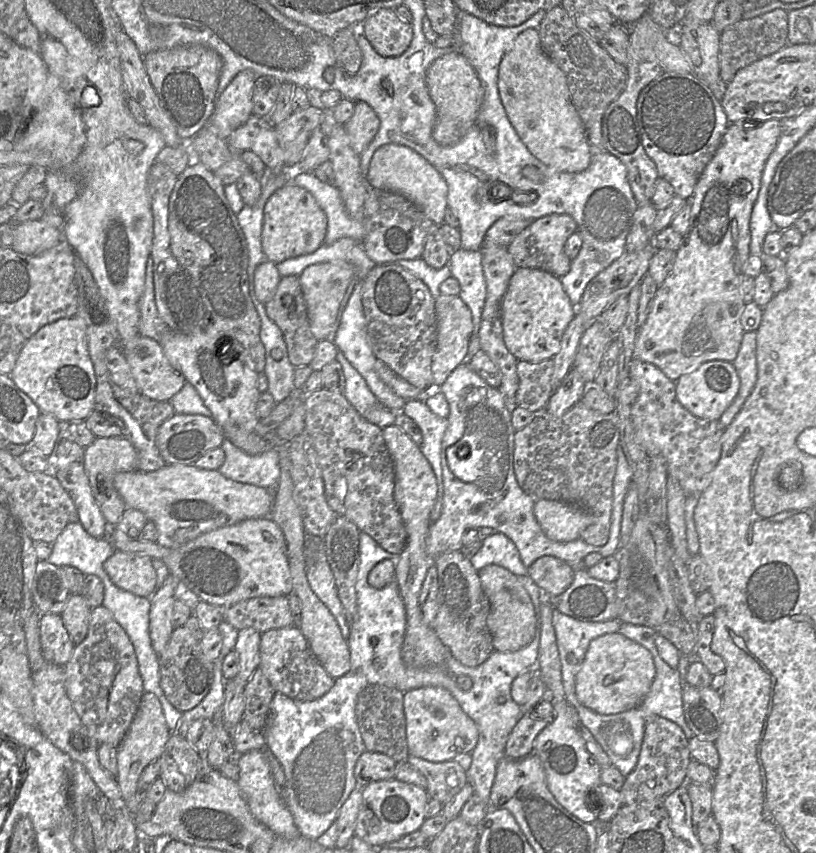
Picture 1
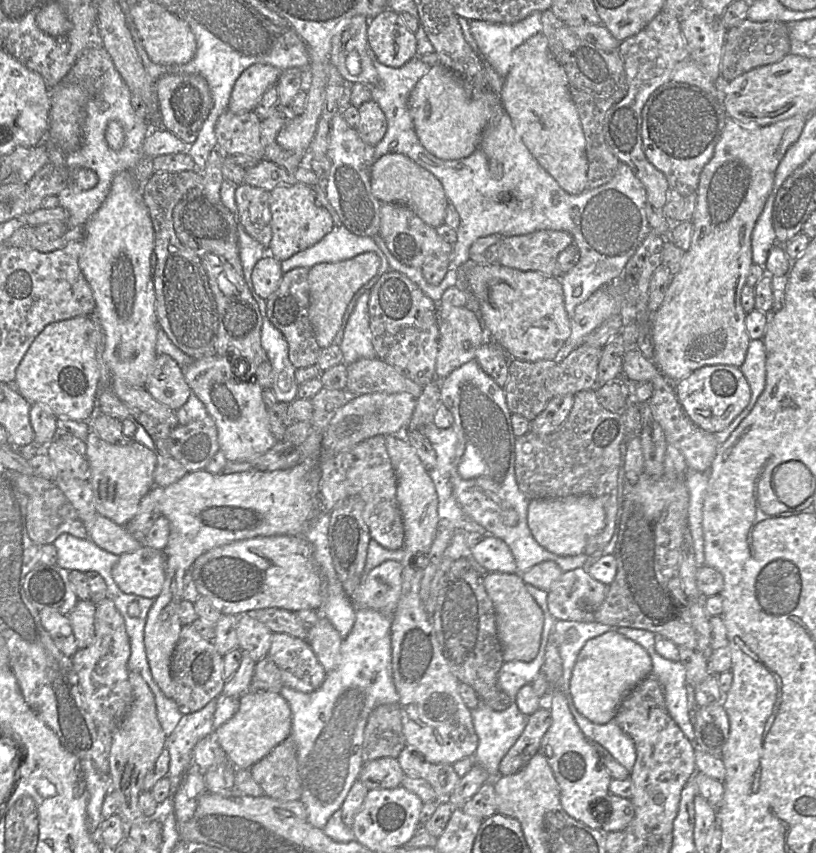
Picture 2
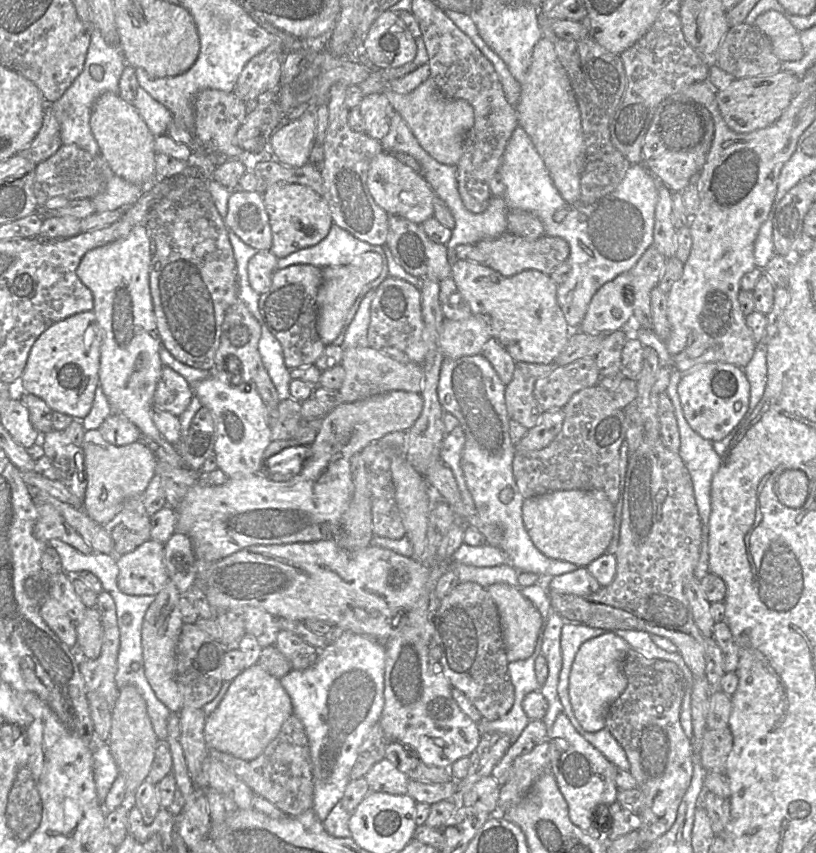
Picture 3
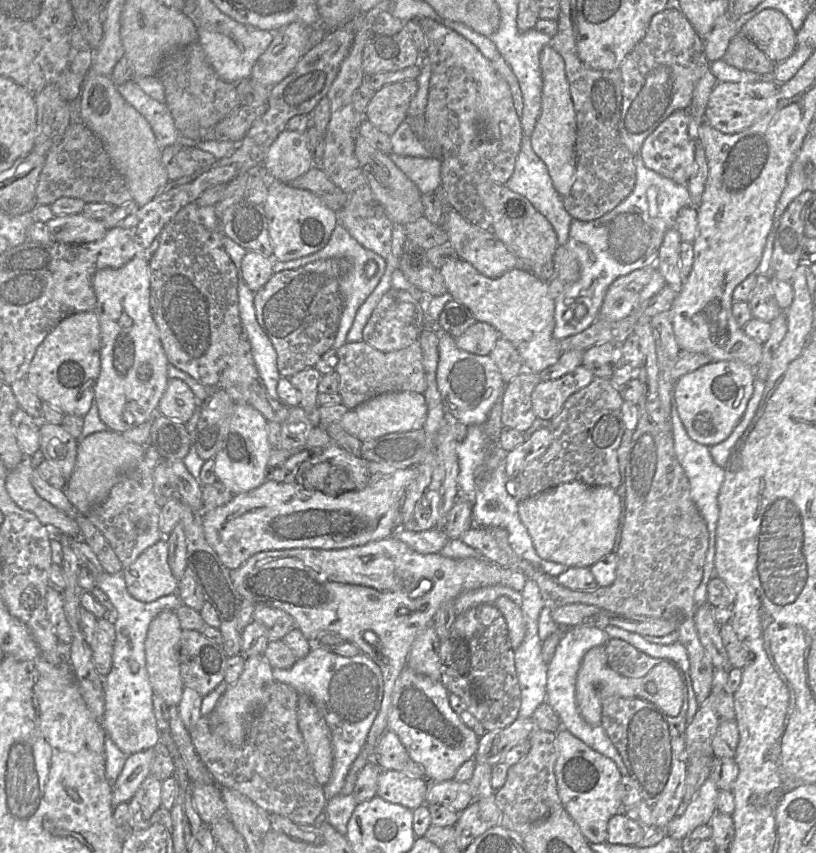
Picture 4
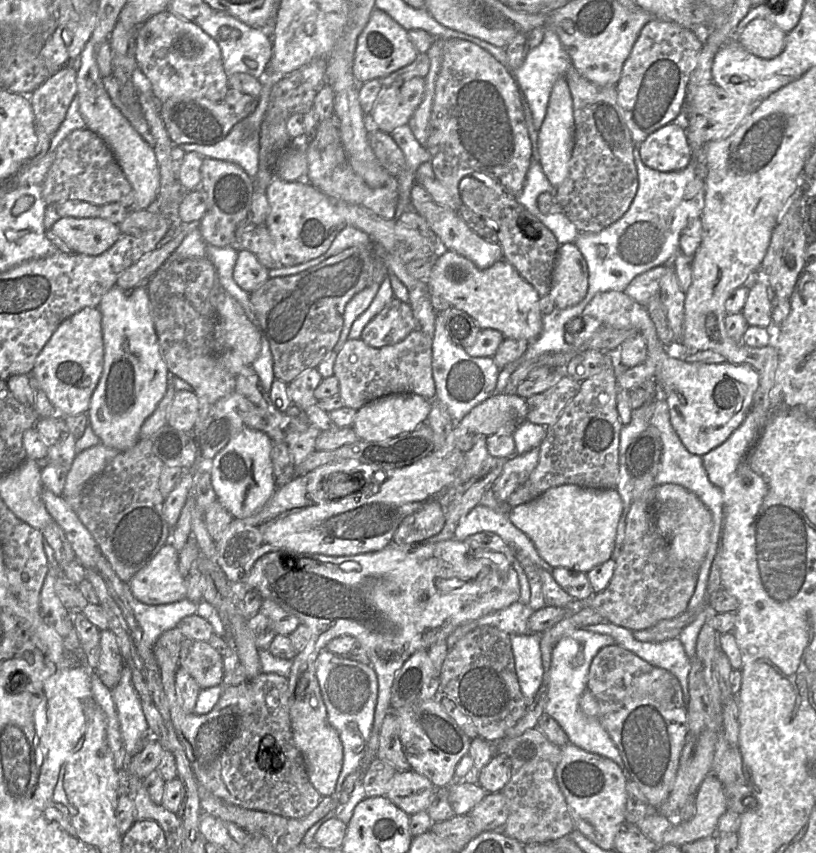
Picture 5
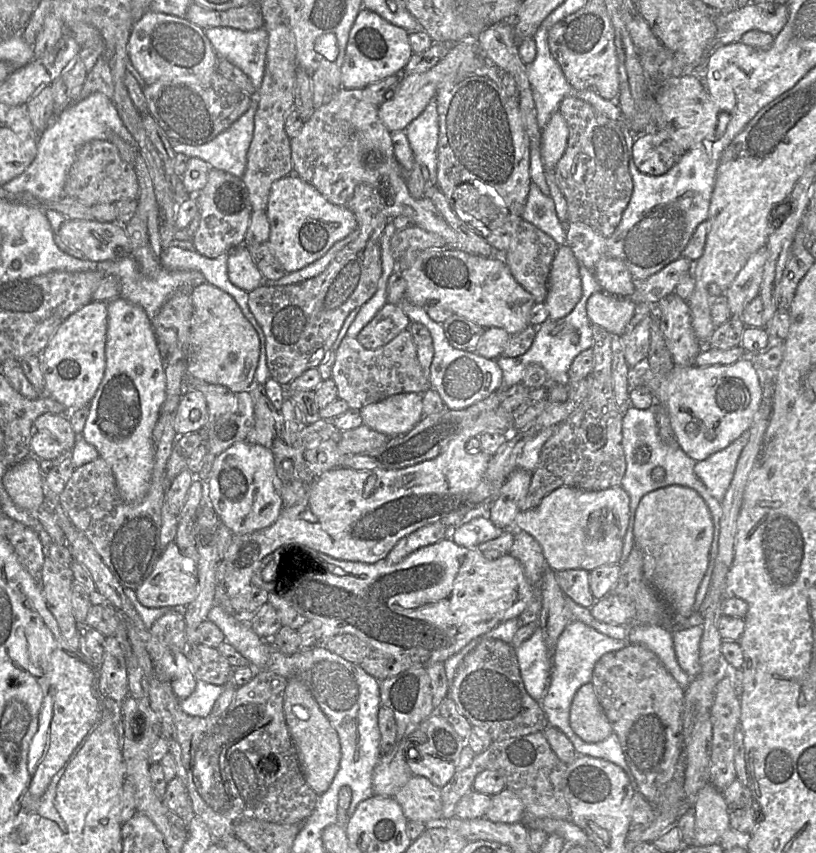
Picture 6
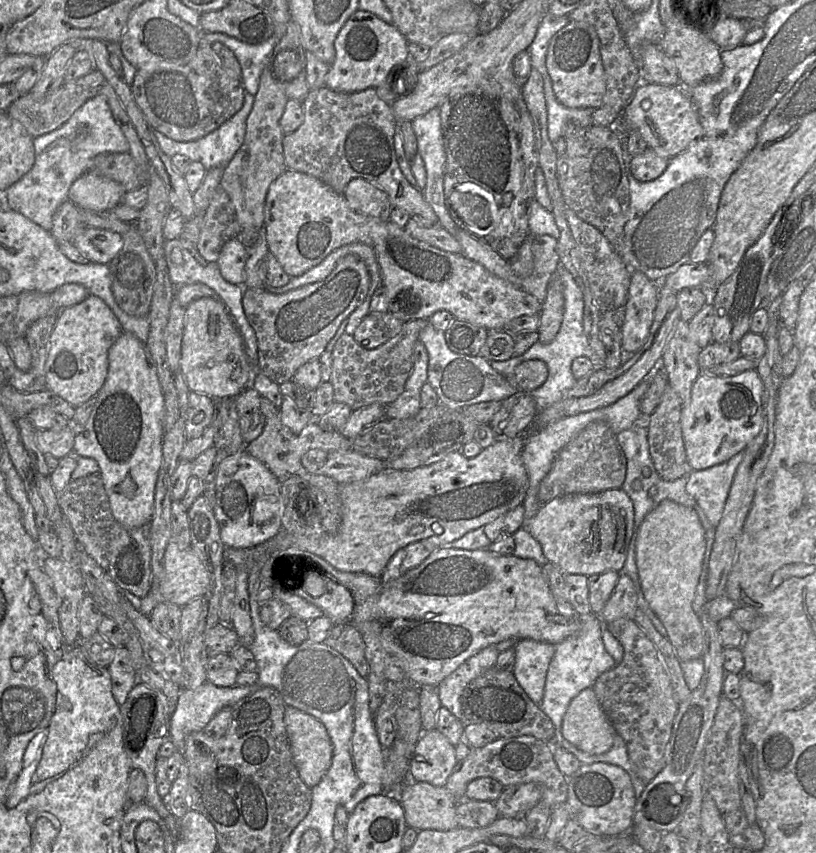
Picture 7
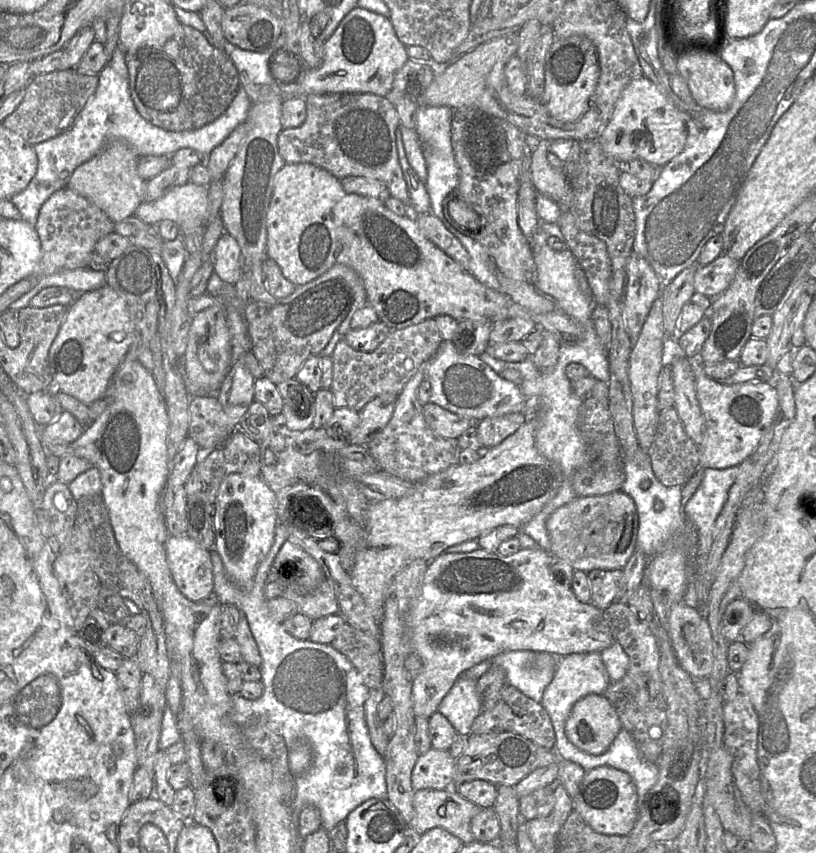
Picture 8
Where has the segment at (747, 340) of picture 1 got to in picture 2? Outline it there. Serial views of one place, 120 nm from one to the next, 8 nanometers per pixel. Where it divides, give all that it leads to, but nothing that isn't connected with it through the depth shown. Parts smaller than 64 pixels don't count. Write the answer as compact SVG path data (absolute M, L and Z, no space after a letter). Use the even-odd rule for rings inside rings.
M750 339L745 360L739 367L751 390L746 408L722 431L714 433L719 444L726 441L733 430L749 414L766 385L766 351L762 339Z

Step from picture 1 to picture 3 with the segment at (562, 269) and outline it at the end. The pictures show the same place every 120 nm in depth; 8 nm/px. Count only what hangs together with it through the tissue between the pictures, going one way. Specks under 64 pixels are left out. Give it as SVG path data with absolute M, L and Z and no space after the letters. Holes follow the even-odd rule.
M508 232L496 238L477 242L475 246L485 257L484 264L505 277L525 270L537 270L550 275L568 259L570 253L568 242L560 237L544 235L535 240L529 240Z

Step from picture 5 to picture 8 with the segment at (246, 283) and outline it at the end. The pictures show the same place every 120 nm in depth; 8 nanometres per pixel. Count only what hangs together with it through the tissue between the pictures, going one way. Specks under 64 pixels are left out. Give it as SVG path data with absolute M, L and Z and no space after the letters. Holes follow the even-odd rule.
M227 232L219 238L213 253L214 272L226 283L235 284L241 277L241 250Z

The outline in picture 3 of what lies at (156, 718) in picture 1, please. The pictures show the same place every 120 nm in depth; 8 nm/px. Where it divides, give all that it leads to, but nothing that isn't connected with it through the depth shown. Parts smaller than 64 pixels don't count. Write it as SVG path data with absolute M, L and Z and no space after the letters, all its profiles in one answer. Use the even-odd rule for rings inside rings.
M127 685L120 690L112 710L112 724L108 745L120 775L126 780L126 803L135 806L135 794L148 776L157 748L158 738L147 713L147 705L136 687Z

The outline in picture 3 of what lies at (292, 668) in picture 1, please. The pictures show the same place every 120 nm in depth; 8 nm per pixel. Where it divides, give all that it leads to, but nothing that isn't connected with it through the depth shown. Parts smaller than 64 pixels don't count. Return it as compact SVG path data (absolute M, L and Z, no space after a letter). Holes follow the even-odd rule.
M280 630L275 646L290 662L293 670L304 670L312 667L319 656L316 647L304 642L288 630Z

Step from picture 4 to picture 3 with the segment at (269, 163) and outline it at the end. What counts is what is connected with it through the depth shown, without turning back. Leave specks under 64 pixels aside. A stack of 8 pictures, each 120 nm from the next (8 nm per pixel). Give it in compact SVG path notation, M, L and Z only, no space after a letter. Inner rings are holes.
M309 103L309 109L300 118L284 121L273 132L269 140L272 158L288 167L301 167L308 162L315 143L315 108Z

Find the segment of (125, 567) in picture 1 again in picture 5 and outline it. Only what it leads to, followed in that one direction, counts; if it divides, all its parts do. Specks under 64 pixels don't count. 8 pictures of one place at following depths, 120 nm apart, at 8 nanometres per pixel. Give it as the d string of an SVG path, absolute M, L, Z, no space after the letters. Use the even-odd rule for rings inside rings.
M170 543L165 544L128 585L133 596L147 605L186 599L187 586L179 571L179 552Z

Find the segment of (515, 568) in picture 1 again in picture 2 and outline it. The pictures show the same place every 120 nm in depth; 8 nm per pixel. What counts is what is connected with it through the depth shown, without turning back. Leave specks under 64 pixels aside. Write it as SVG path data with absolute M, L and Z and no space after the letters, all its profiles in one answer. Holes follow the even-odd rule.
M485 535L470 551L475 561L488 572L518 573L509 546L497 537Z

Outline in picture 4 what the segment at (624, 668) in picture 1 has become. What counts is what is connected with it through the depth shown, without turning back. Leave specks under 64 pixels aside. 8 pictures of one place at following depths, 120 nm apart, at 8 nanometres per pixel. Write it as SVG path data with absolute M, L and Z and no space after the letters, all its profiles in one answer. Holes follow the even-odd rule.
M595 646L584 655L576 681L576 702L581 717L590 725L601 725L602 706L600 696L619 696L622 698L640 698L647 700L646 676L641 679L624 677L615 672L608 664L605 646Z

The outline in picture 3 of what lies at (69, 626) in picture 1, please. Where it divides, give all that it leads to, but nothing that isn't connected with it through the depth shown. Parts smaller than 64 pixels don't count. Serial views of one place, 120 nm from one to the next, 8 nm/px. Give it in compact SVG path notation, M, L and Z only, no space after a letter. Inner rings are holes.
M96 607L86 608L83 617L75 625L77 653L87 659L97 659L103 643L103 627L99 610Z

